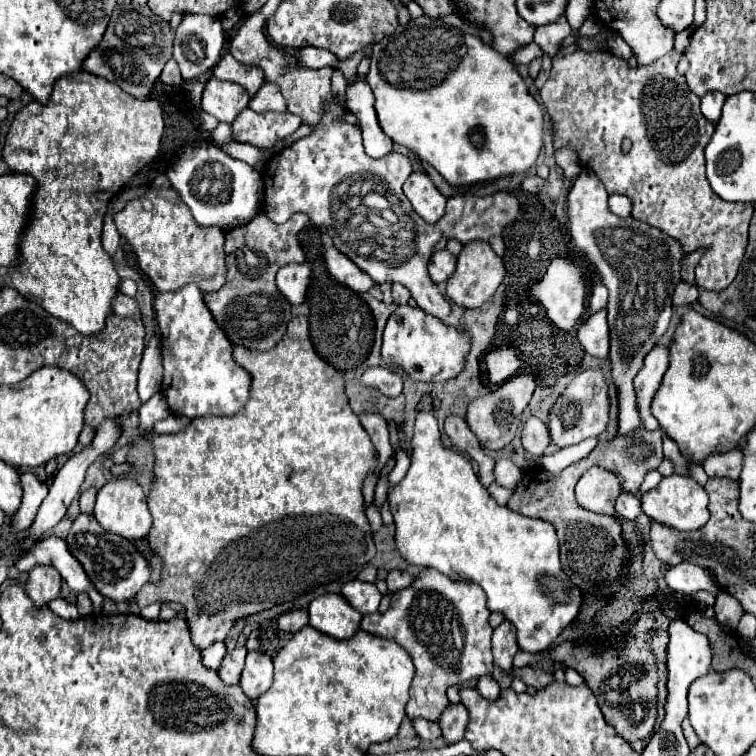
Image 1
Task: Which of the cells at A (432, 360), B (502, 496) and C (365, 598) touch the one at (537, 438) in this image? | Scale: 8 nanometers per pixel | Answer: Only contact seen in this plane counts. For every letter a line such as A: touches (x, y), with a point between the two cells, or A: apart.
A: apart
B: apart
C: apart

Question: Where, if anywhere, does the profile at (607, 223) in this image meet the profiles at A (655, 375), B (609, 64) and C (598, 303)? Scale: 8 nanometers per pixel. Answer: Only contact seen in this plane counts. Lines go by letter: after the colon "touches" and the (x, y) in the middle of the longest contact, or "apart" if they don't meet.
A: touches (635, 389)
B: touches (661, 230)
C: touches (608, 293)

